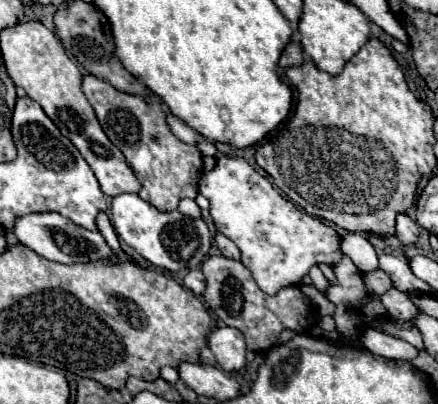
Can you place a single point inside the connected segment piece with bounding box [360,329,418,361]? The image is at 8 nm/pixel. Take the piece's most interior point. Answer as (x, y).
(380, 343)

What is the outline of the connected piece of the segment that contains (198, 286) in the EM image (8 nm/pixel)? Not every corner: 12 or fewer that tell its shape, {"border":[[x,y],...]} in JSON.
{"border":[[200,269],[188,271],[184,287],[200,295],[204,291],[204,275]]}

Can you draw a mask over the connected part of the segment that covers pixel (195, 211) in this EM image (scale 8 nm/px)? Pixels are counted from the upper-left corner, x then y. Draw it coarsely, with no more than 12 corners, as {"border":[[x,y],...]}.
{"border":[[182,199],[178,211],[198,217],[200,207],[194,199]]}

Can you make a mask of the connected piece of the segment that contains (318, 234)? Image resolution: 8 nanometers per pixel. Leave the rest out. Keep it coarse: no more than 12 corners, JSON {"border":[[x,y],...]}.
{"border":[[240,157],[200,179],[268,295],[342,257],[332,227]]}

